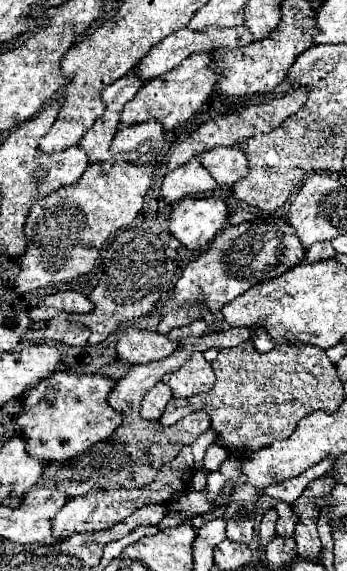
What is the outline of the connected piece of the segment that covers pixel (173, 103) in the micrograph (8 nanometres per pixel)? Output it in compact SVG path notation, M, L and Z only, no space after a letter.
M200 52L192 54L184 60L184 64L176 66L172 72L166 72L164 76L158 76L154 80L148 80L144 88L130 100L120 116L120 126L138 124L138 120L150 120L156 118L162 122L166 130L172 130L186 122L214 92L214 86L218 82L218 74L212 70L212 54Z

